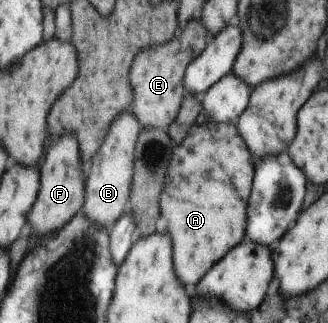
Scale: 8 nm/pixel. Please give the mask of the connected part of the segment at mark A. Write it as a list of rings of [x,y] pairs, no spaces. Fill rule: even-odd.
[[[204,122],[203,124],[192,124],[187,130],[185,137],[175,144],[174,151],[171,154],[171,163],[167,167],[169,173],[166,181],[166,186],[163,187],[161,203],[163,217],[165,217],[165,225],[167,231],[171,231],[171,235],[175,235],[175,271],[179,271],[179,280],[182,281],[183,286],[194,287],[215,262],[221,261],[223,255],[229,253],[231,247],[235,247],[237,243],[241,243],[243,239],[243,227],[245,227],[245,203],[247,203],[247,195],[249,195],[249,187],[251,187],[251,177],[253,177],[253,165],[251,165],[251,151],[247,147],[245,141],[239,135],[237,129],[234,127],[234,122]]]

